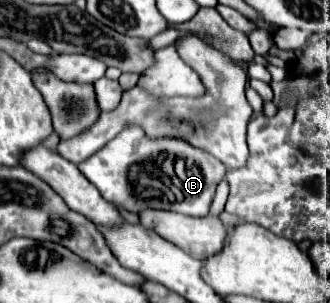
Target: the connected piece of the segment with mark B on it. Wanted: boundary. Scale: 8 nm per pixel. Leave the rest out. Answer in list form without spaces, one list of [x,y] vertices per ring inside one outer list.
[[[126,126],[114,140],[110,140],[102,150],[94,152],[90,158],[78,164],[80,172],[98,188],[102,198],[112,204],[118,204],[134,214],[144,208],[156,210],[172,210],[186,216],[206,216],[210,210],[210,202],[214,198],[218,182],[226,174],[226,166],[214,158],[212,154],[198,150],[190,142],[182,138],[148,138],[140,126]]]

